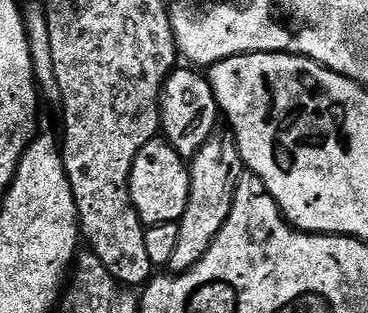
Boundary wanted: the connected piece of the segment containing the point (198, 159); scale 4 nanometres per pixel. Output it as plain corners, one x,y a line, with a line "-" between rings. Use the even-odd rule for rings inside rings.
214,135
191,158
188,166
190,175
190,195
186,203
186,211
179,219
178,247
174,251
167,272
172,275
188,273
210,251
218,231
226,223
232,210
234,195
246,166
236,146
236,138
231,135

